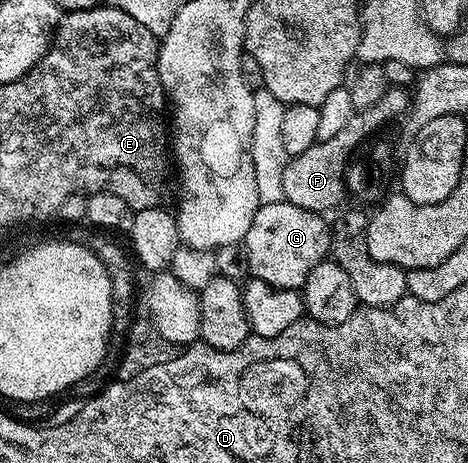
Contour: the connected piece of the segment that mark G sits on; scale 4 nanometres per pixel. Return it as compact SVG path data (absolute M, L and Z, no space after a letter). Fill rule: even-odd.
M287 202L261 204L242 241L248 272L276 289L303 289L310 270L326 259L332 247L330 224L324 219L321 213L302 210L302 206Z

